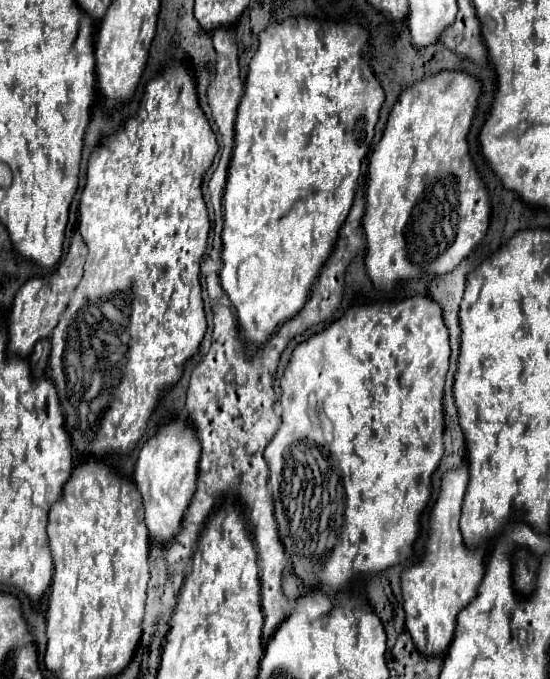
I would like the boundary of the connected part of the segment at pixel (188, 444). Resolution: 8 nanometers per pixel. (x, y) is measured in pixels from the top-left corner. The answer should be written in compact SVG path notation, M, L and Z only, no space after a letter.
M166 423L160 431L148 439L138 455L134 481L144 501L146 525L150 531L150 539L156 543L168 543L180 529L182 517L190 499L196 491L196 473L198 473L198 459L200 459L200 443L194 431L180 423Z

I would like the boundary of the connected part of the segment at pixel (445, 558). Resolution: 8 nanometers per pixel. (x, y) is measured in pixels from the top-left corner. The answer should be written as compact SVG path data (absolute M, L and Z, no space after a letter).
M466 463L450 469L442 479L440 497L430 515L430 537L426 541L426 555L420 563L404 571L402 597L406 611L406 629L424 657L444 655L452 643L458 613L478 593L478 583L484 577L484 547L466 549L460 535L460 509L468 485Z

